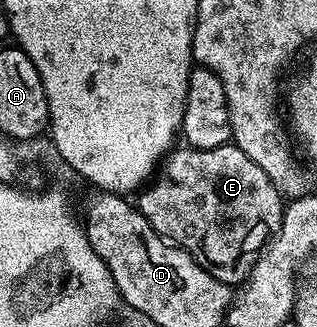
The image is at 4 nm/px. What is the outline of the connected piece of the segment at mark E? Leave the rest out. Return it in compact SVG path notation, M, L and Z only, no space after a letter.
M182 145L163 158L156 174L137 192L136 206L156 233L176 247L181 247L216 281L238 285L254 267L270 236L280 229L284 210L283 192L270 180L268 173L240 148L225 145L198 149Z

